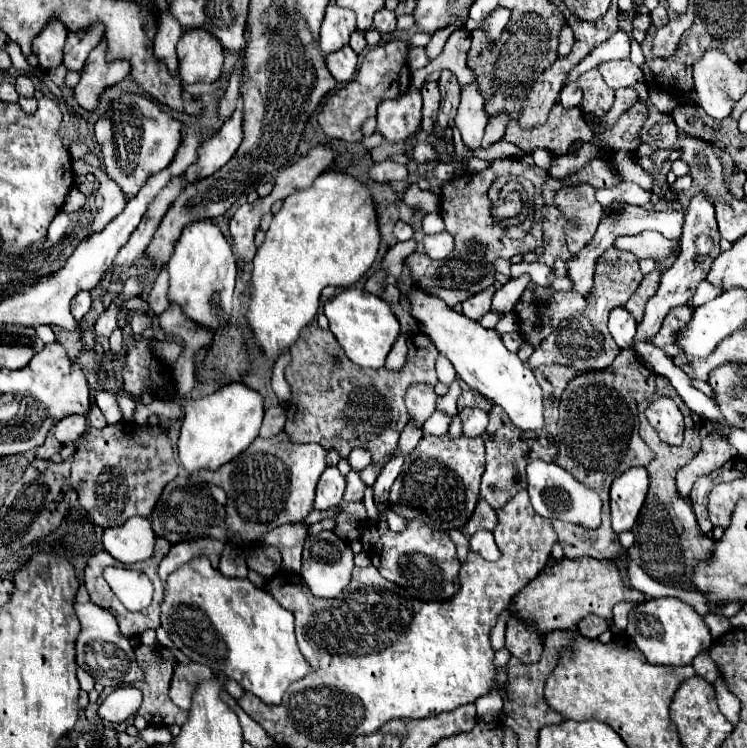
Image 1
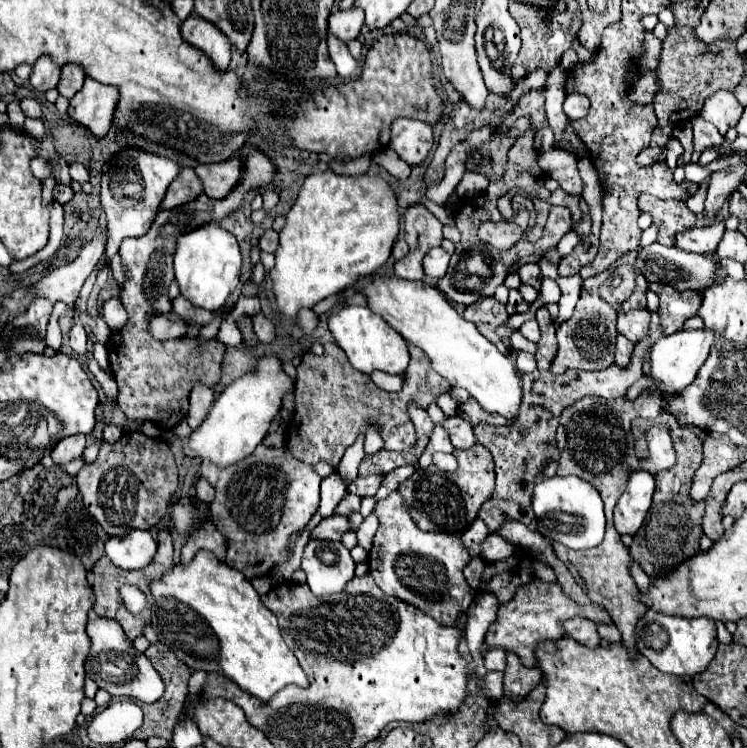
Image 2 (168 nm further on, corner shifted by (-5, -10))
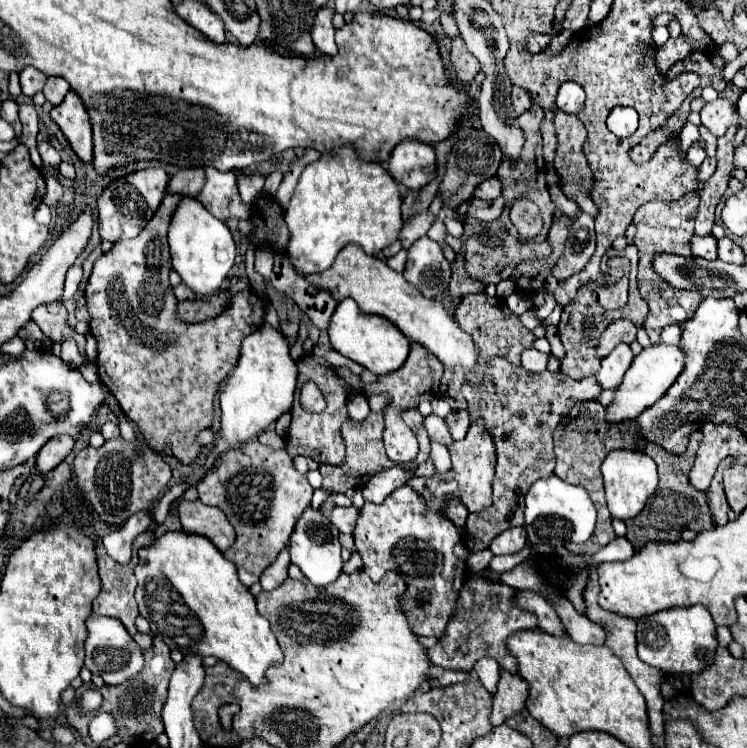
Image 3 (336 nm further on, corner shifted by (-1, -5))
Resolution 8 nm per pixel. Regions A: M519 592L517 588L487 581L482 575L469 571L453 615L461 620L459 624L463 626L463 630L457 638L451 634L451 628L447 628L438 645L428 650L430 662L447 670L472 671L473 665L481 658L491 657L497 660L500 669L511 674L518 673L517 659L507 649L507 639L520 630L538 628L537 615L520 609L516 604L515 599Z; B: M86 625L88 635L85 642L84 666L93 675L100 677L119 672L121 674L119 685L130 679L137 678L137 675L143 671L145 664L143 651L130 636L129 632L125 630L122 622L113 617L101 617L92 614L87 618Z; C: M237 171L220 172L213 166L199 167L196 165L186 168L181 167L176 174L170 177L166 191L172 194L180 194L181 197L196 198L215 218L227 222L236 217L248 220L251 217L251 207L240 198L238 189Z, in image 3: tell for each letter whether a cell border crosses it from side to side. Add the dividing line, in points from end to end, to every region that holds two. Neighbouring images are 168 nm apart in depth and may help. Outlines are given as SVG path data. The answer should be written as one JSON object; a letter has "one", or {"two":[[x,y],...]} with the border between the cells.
{"A":"one","B":"one","C":{"two":[[204,167],[205,180],[196,197]]}}

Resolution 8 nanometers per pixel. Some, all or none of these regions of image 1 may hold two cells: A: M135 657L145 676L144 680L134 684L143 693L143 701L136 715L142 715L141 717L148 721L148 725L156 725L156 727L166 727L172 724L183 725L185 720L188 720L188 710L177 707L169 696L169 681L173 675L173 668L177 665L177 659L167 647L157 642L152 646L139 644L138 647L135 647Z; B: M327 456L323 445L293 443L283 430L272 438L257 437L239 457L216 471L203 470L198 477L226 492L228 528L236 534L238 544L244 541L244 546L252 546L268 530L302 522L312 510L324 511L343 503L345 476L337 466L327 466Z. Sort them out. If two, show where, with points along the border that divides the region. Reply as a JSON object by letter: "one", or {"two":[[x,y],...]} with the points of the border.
{"A":"one","B":{"two":[[327,466],[317,480],[313,500],[314,509]]}}

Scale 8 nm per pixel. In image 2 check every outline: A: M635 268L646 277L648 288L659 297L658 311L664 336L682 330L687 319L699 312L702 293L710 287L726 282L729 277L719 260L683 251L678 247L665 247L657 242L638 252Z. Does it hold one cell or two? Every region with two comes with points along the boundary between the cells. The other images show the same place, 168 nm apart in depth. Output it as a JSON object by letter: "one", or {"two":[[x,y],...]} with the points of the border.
{"A":{"two":[[648,282],[656,281],[665,283],[679,291],[697,290],[701,293]]}}

